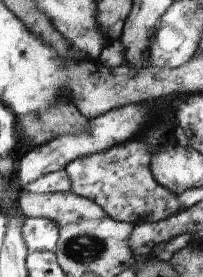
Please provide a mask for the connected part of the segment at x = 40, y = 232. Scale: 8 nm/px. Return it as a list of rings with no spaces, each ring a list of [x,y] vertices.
[[[28,217],[22,232],[29,251],[55,252],[59,236],[56,222],[45,217]]]

